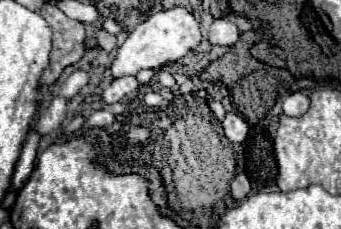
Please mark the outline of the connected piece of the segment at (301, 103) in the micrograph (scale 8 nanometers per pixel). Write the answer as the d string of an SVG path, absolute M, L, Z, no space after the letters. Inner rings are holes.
M292 92L290 96L284 98L282 110L286 116L300 116L308 110L308 104L310 104L310 100L304 92Z

